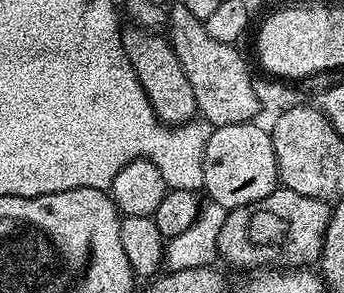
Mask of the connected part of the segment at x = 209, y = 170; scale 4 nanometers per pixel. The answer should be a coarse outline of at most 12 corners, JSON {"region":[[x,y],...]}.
{"region":[[269,129],[210,131],[202,190],[223,211],[279,189]]}

